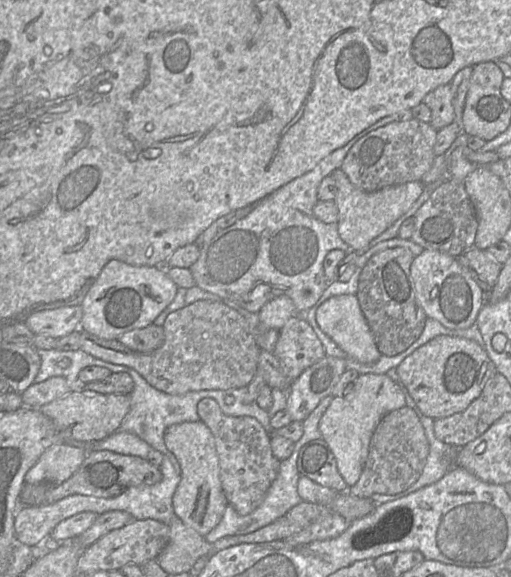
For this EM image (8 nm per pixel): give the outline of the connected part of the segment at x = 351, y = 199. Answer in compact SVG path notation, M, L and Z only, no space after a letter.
M341 168L335 169L331 175L337 188L334 201L338 207L338 234L352 251L363 248L389 228L413 205L424 189L421 181L414 181L365 192L355 187Z

